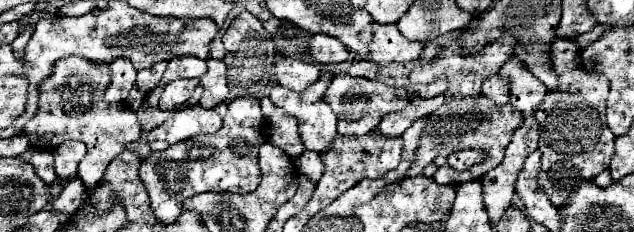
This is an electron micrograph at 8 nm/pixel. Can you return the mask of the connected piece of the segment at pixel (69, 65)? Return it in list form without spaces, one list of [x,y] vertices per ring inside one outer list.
[[[80,56],[56,60],[52,74],[38,86],[38,112],[24,126],[30,144],[40,150],[54,150],[66,140],[82,140],[88,148],[88,154],[80,162],[78,176],[86,188],[96,186],[108,162],[112,162],[112,158],[116,158],[116,154],[120,154],[128,142],[134,142],[142,136],[140,122],[128,104],[104,102],[108,82],[108,64],[88,62],[88,58]]]

